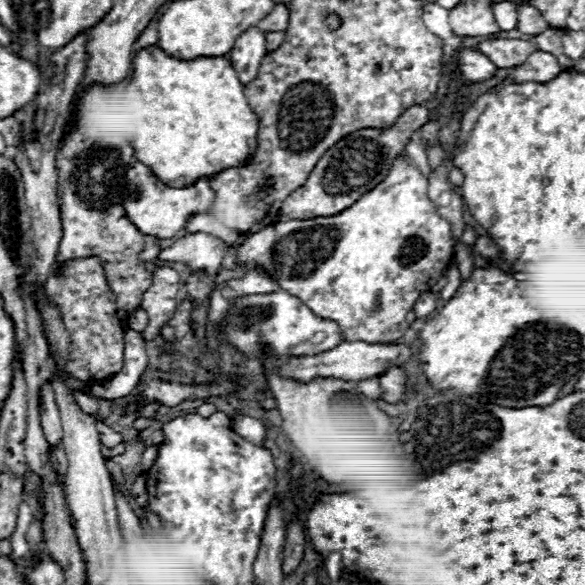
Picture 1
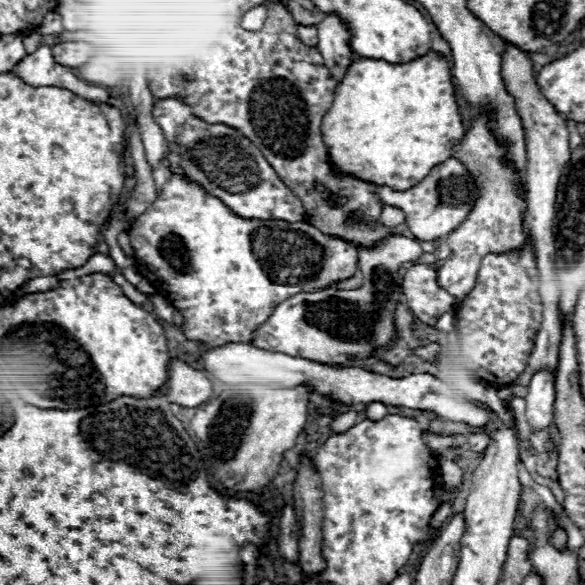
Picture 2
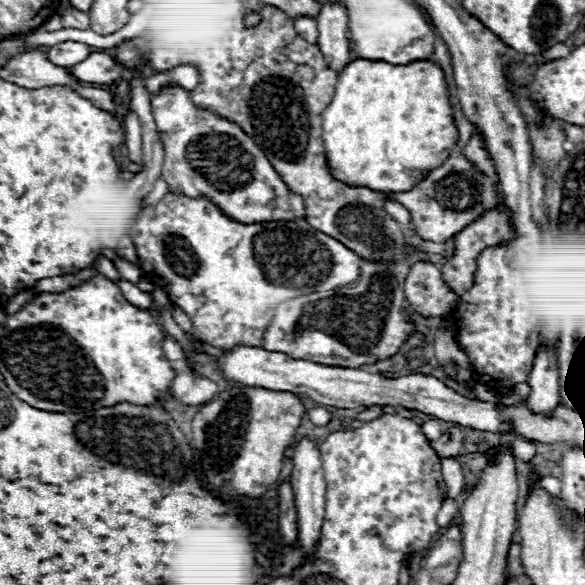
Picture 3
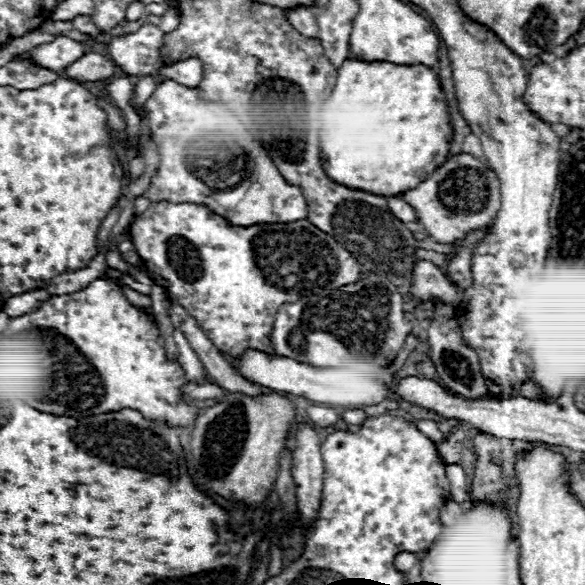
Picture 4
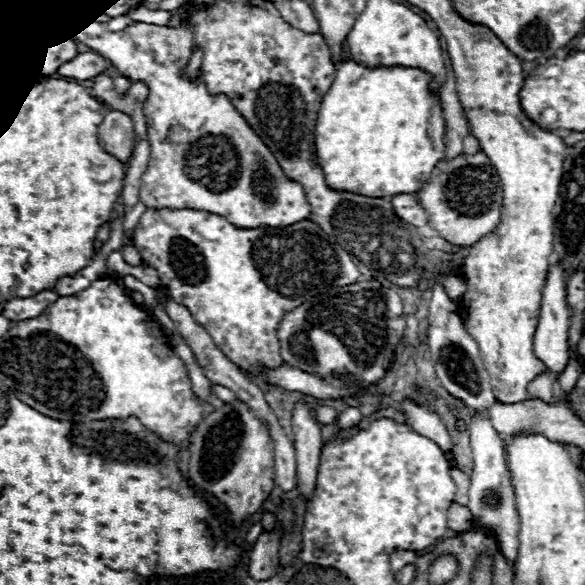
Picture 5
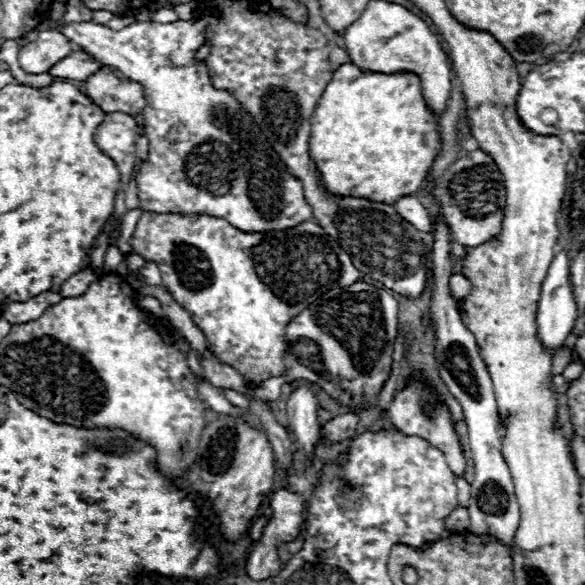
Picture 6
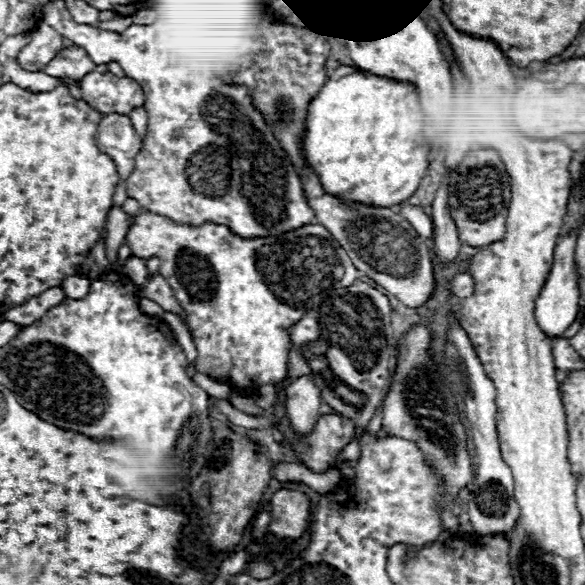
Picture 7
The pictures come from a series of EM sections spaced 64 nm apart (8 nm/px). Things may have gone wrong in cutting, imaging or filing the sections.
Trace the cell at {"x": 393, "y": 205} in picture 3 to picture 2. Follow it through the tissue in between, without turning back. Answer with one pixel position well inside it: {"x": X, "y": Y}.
{"x": 390, "y": 217}

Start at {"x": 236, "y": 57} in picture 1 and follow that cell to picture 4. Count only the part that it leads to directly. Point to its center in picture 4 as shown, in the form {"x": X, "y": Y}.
{"x": 335, "y": 13}

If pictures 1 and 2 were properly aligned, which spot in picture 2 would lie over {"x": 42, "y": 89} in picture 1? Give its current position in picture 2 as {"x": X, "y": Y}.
{"x": 542, "y": 89}

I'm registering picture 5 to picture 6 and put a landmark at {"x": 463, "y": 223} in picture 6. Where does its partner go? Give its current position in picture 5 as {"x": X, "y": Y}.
{"x": 463, "y": 223}

